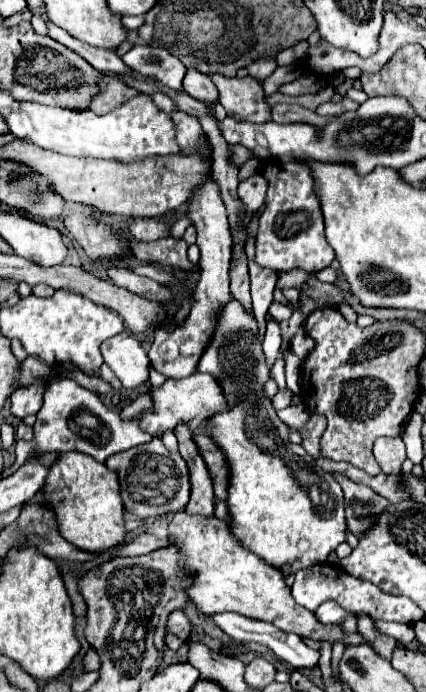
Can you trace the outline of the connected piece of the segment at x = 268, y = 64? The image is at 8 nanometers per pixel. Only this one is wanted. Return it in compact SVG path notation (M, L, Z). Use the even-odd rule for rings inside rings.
M260 59L260 63L250 63L248 67L248 75L252 79L258 79L258 81L264 81L266 77L270 77L276 69L276 61L274 59Z

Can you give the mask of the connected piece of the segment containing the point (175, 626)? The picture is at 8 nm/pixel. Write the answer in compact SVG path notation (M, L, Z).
M172 611L172 613L168 615L166 627L168 627L168 629L166 629L168 633L174 633L174 635L180 637L182 641L186 641L188 635L190 635L190 621L188 621L188 617L186 617L182 611Z

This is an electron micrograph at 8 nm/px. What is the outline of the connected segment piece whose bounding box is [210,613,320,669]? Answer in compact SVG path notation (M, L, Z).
M214 613L210 617L230 639L242 643L262 643L272 649L278 659L286 661L296 669L318 665L320 653L316 649L306 647L298 635L280 631L272 623L250 619L238 613Z

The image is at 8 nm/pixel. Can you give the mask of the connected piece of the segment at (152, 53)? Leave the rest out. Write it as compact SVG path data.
M138 45L132 47L122 59L128 67L132 67L132 71L140 75L154 77L174 89L182 87L186 67L168 51L160 51L148 45Z

